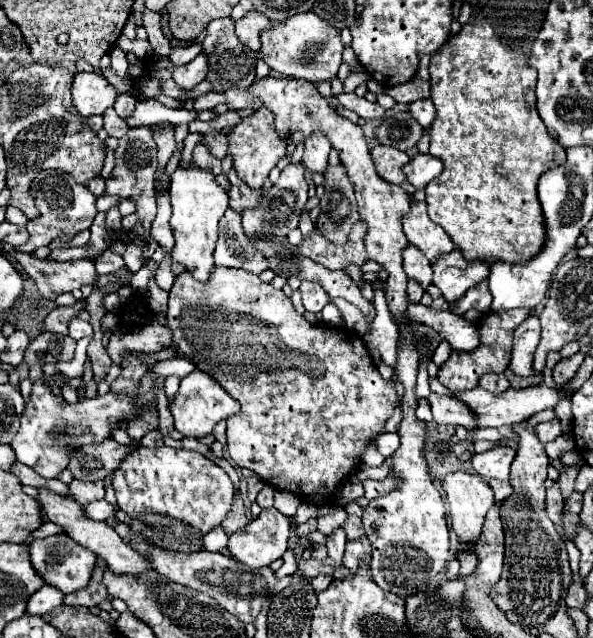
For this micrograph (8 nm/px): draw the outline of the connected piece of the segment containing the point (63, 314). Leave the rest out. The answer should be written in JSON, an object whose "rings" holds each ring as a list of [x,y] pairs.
{"rings":[[[83,299],[77,303],[77,305],[73,305],[73,307],[57,307],[55,311],[51,311],[49,315],[47,315],[47,319],[45,319],[45,323],[43,323],[43,331],[53,331],[53,333],[69,333],[67,331],[67,327],[69,327],[69,321],[73,319],[73,317],[77,317],[79,315],[79,311],[83,311],[85,307],[83,307]]]}

